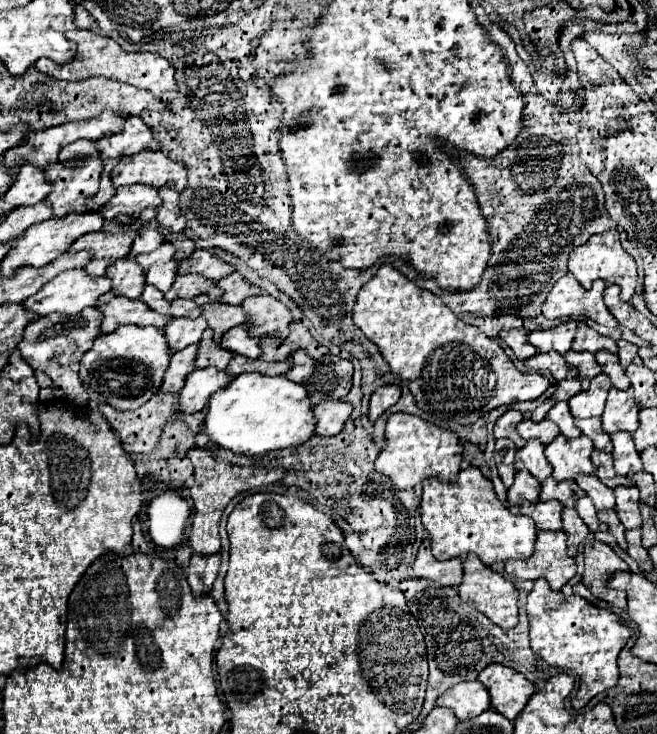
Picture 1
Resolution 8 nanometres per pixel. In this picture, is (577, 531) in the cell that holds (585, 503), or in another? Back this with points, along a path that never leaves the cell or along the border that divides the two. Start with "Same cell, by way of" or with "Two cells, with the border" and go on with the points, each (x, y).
Two cells, with the border (575, 507), (578, 516), (582, 518), (582, 520), (586, 523), (586, 526), (588, 526), (592, 533)

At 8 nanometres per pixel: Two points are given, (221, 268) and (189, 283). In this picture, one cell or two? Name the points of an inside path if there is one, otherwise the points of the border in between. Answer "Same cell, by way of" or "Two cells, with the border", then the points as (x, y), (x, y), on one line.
Two cells, with the border (179, 275), (196, 273), (202, 275), (204, 278), (209, 278), (210, 280), (214, 280), (214, 282), (218, 283)

